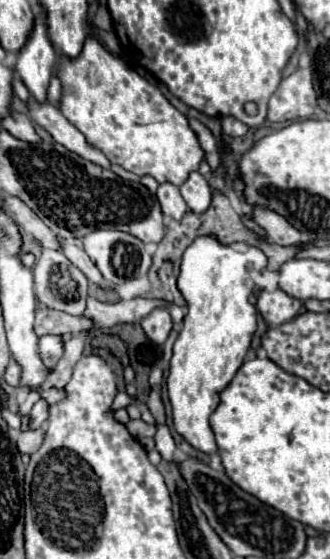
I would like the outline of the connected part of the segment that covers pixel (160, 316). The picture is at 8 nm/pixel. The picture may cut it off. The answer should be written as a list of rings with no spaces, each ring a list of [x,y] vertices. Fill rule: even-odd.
[[[154,309],[148,317],[140,321],[140,325],[150,341],[154,341],[156,345],[162,345],[172,329],[172,319],[168,309]]]

